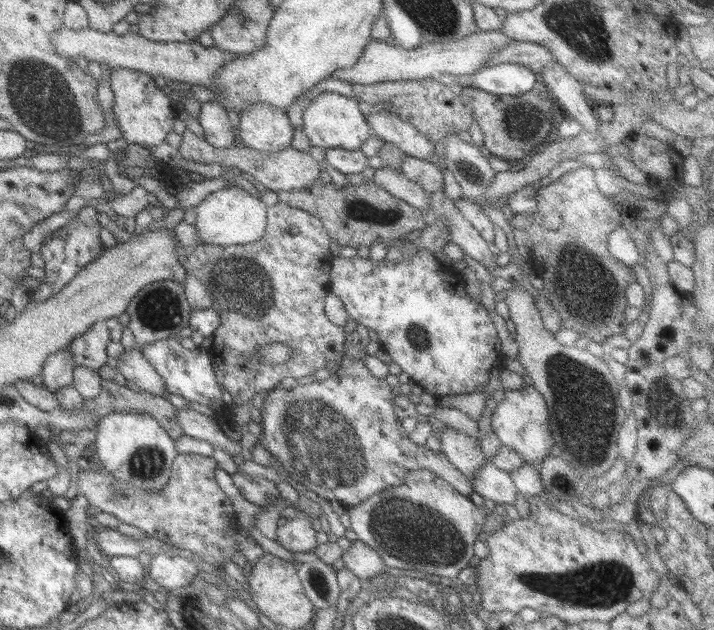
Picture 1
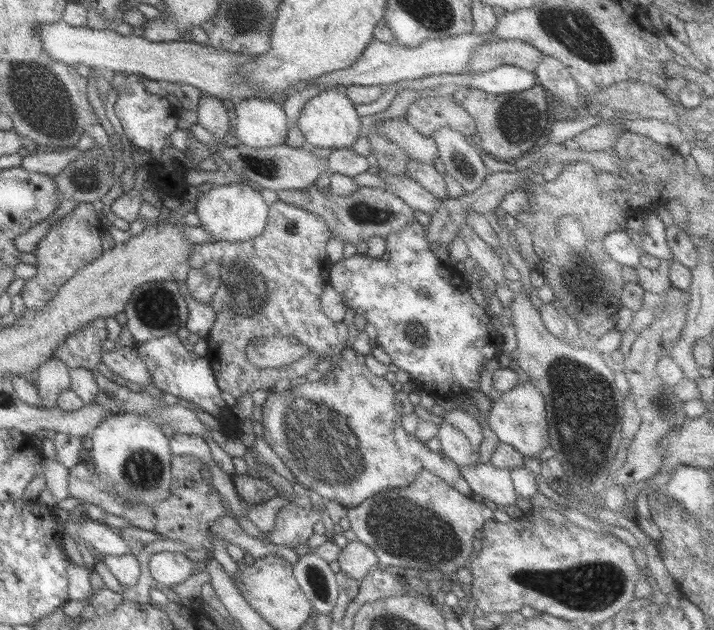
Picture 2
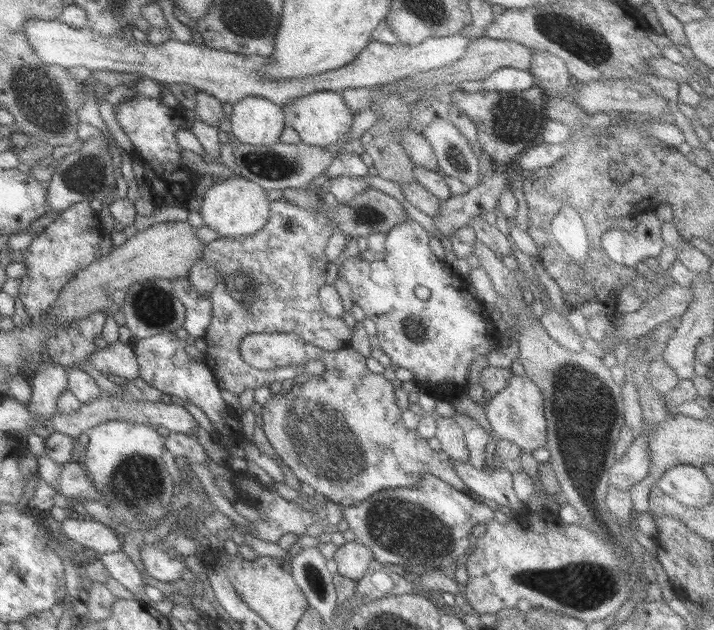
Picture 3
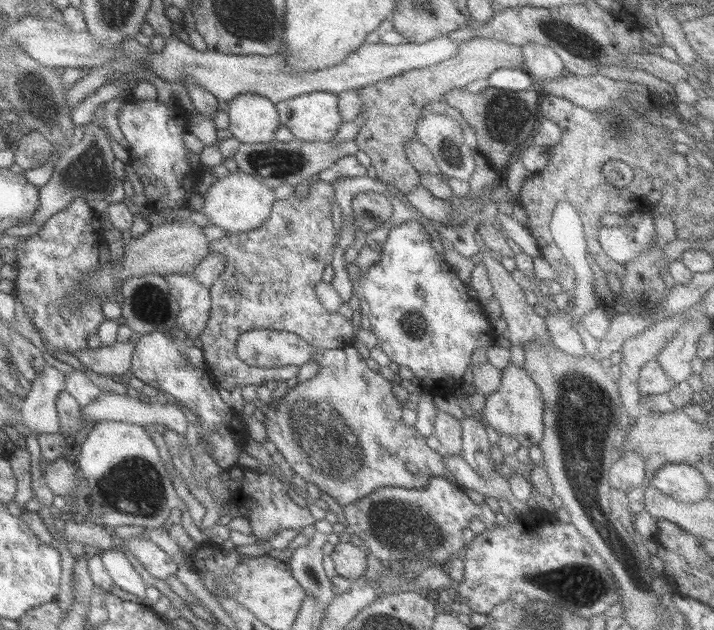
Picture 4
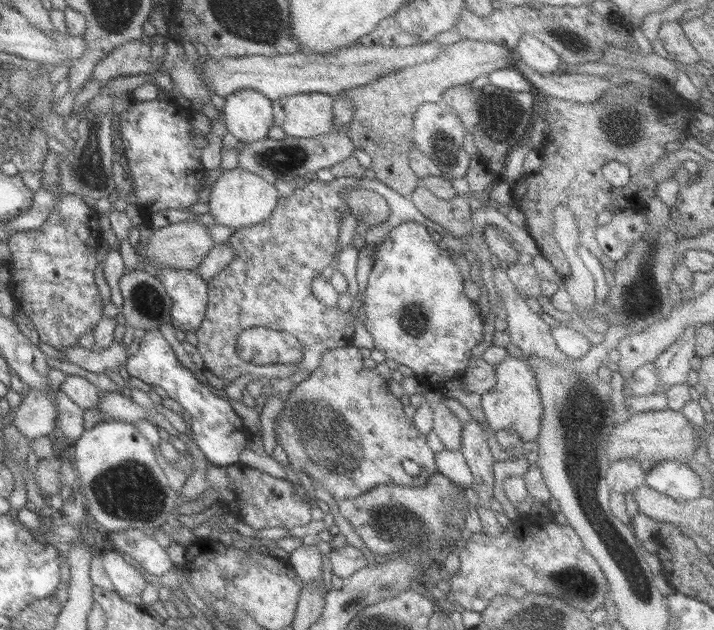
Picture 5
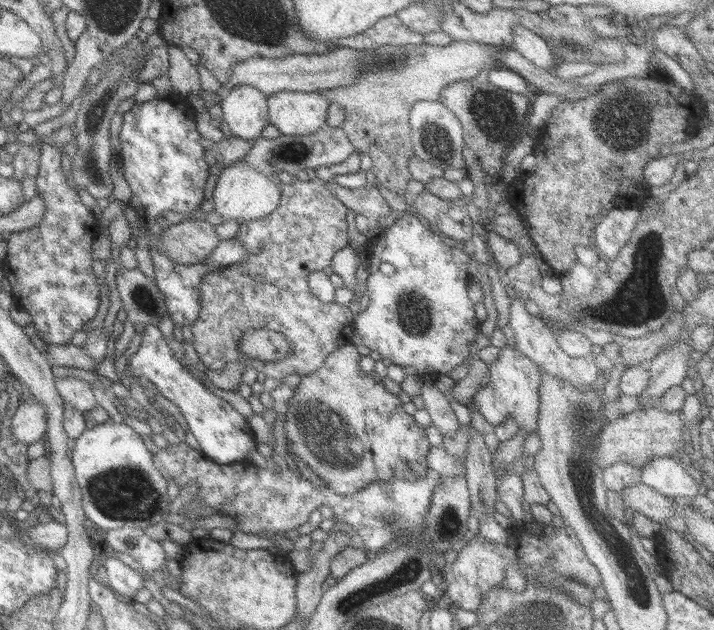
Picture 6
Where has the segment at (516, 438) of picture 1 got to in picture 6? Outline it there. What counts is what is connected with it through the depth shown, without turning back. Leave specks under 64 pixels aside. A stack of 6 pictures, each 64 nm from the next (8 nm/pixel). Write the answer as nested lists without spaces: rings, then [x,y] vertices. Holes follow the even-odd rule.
[[[508,345],[500,348],[500,356],[495,361],[489,364],[488,374],[490,377],[487,384],[483,384],[483,387],[473,396],[473,400],[476,402],[477,408],[484,416],[484,418],[492,424],[492,426],[500,426],[507,418],[511,418],[521,428],[526,437],[537,429],[538,415],[539,415],[539,386],[541,381],[542,370],[537,364],[526,358],[520,351],[510,349]]]

